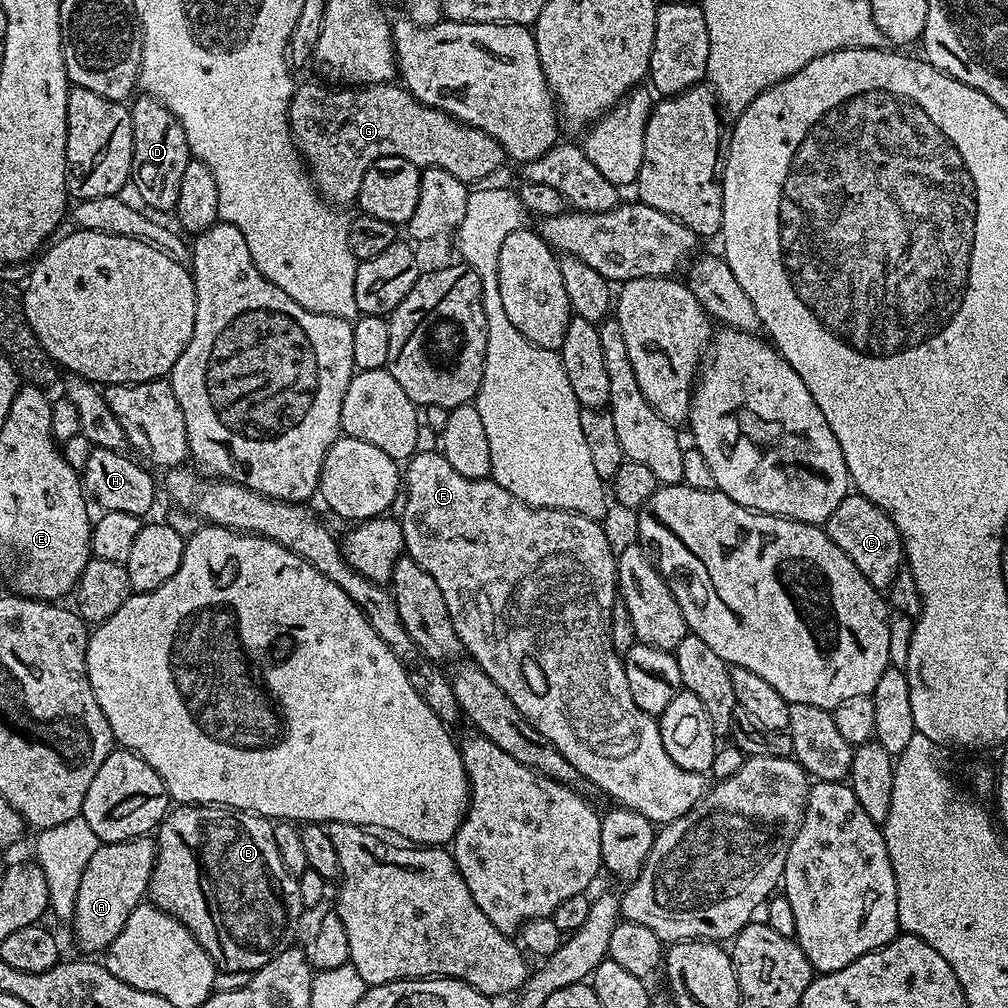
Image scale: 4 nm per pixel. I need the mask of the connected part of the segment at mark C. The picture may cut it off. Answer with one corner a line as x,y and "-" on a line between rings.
849,494
838,502
838,507
830,518
822,525
824,532
832,539
834,546
858,566
862,578
873,584
878,590
885,590
896,580
896,575
902,572
905,563
904,544
900,540
894,522
874,502
865,496

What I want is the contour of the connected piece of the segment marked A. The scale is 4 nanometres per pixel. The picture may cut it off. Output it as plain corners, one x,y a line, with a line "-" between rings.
146,835
113,844
101,843
100,848
94,850
90,862
86,862
86,870
82,870
82,882
78,886
78,898
70,921
76,944
84,951
81,953
107,953
114,938
122,934
126,918
130,918
132,911
148,896
157,847
157,841

